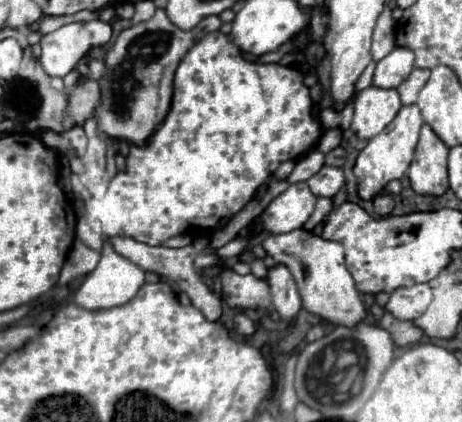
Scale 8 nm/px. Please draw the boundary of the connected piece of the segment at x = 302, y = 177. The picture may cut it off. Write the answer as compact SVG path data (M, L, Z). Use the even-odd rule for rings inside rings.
M313 150L309 152L307 156L303 156L301 160L297 160L293 172L289 174L289 182L295 184L295 182L305 182L309 180L315 172L319 172L319 168L325 164L325 154L319 152L319 150Z

